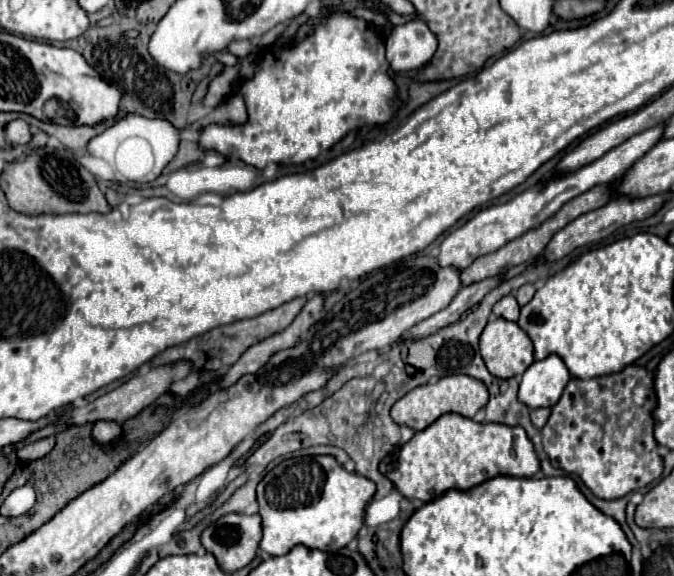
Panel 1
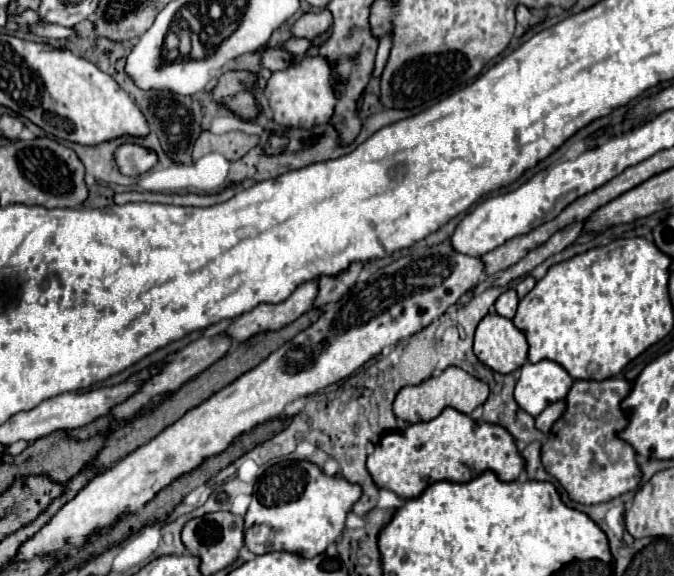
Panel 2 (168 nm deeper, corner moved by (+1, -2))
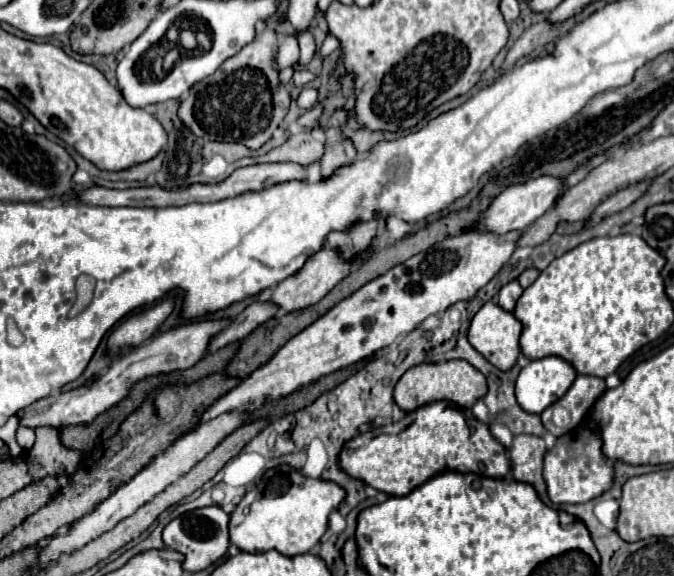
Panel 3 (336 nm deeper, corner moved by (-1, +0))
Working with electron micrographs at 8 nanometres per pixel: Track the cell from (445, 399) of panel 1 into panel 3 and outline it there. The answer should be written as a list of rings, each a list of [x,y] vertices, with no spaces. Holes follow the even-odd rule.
[[[448,360],[442,364],[418,364],[410,368],[396,384],[394,388],[394,400],[404,412],[412,412],[418,406],[438,402],[438,400],[448,400],[454,402],[460,408],[472,408],[476,400],[484,398],[488,392],[486,378],[470,366],[466,360]]]

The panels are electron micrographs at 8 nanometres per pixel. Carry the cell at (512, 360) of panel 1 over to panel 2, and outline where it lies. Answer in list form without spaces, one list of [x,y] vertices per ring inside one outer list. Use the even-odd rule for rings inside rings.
[[[492,312],[486,314],[476,328],[474,354],[492,370],[510,374],[526,362],[528,342],[512,320]]]

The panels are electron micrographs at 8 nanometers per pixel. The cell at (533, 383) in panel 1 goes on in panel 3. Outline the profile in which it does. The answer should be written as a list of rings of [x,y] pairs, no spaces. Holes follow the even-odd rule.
[[[546,356],[532,360],[520,370],[516,380],[516,400],[526,412],[540,414],[562,398],[574,380],[576,370],[572,370],[572,366],[562,358]]]

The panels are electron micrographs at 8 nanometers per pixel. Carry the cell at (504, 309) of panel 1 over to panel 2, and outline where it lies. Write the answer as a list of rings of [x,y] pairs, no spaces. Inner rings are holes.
[[[508,288],[504,294],[500,294],[500,298],[494,304],[494,310],[504,318],[512,318],[516,314],[516,308],[518,308],[518,296],[514,288]]]

